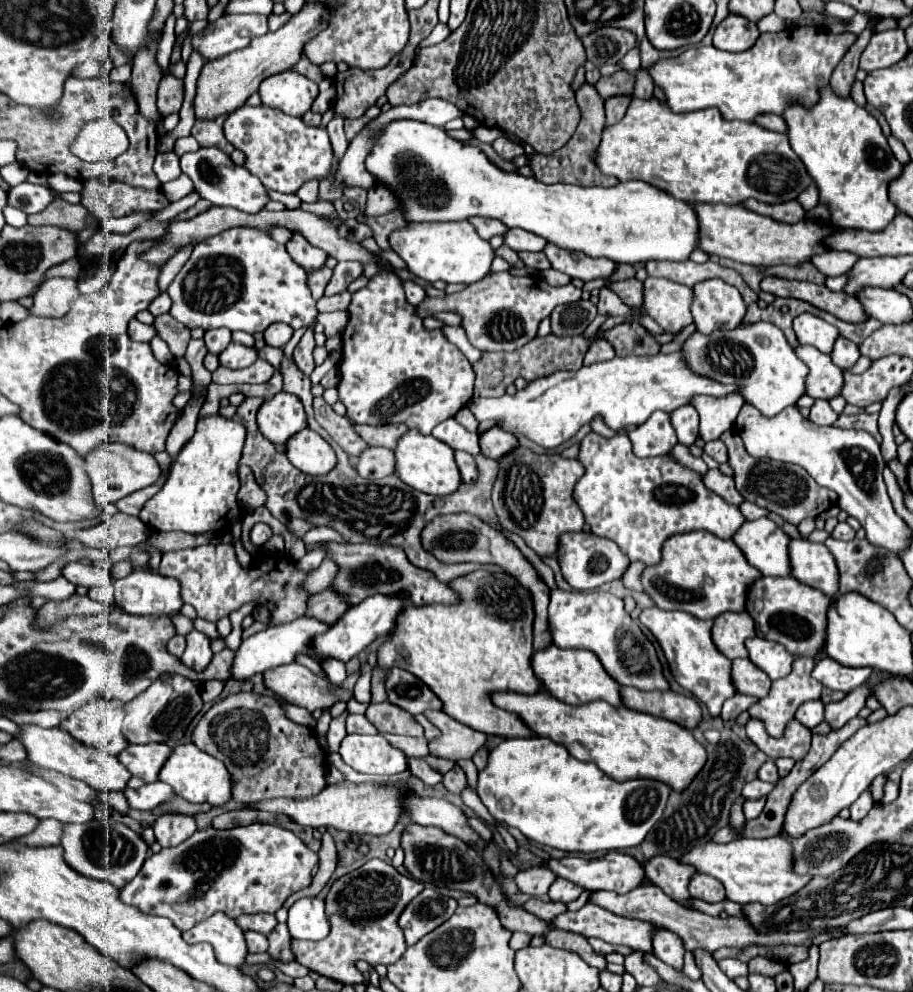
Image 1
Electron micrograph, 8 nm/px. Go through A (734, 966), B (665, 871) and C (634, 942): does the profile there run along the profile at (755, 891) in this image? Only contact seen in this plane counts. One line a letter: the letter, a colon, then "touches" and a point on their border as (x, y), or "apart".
A: apart
B: touches (687, 864)
C: apart

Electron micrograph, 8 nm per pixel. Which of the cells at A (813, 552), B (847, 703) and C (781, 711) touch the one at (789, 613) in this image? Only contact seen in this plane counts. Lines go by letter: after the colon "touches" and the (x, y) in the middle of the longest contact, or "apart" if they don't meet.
A: touches (812, 587)
B: apart
C: touches (805, 656)

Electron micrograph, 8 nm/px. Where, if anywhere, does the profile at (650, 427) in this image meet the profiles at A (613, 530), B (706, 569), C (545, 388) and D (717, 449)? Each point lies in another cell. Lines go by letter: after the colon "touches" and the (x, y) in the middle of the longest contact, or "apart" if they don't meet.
A: touches (639, 455)
B: apart
C: touches (648, 417)
D: apart

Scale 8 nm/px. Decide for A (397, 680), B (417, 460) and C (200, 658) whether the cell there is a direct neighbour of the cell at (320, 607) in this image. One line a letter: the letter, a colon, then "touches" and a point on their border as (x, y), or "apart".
A: apart
B: apart
C: apart

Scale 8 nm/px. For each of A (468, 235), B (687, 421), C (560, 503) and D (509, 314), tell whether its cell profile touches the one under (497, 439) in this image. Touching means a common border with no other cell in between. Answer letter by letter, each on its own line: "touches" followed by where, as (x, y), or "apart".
A: apart
B: apart
C: touches (508, 452)
D: apart

